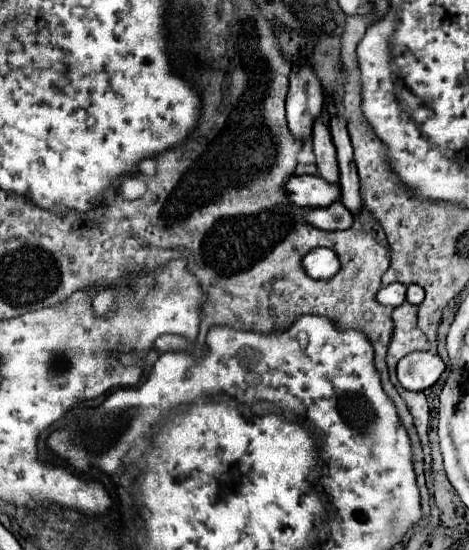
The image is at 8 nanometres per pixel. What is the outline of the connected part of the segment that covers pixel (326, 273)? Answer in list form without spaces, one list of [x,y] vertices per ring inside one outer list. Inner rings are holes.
[[[317,247],[303,257],[303,269],[311,279],[331,279],[339,273],[339,257],[329,247]]]

